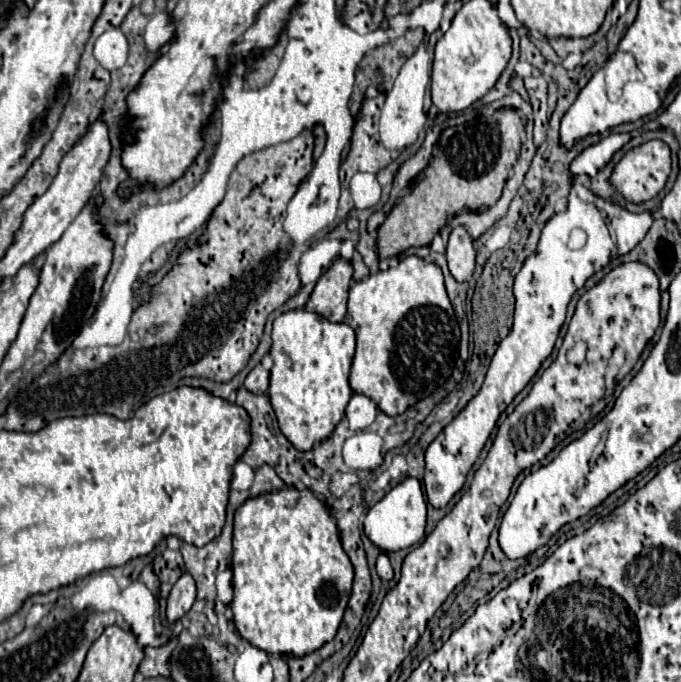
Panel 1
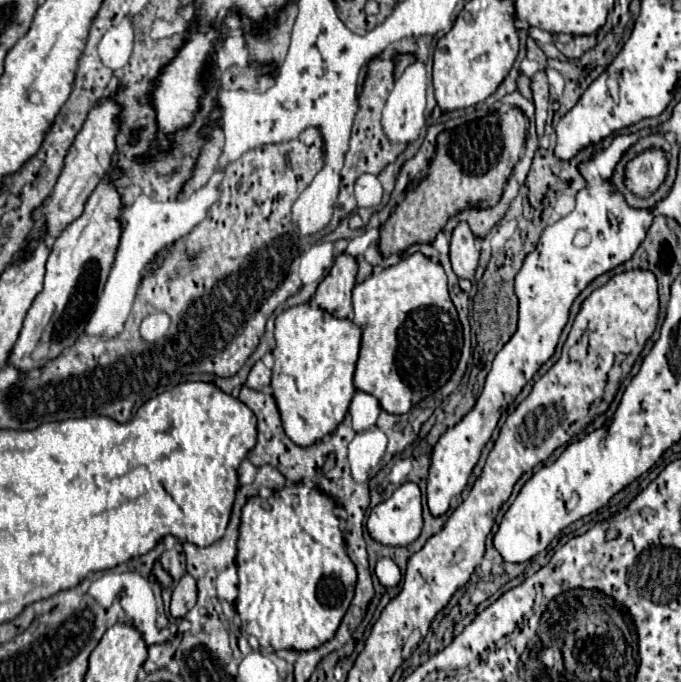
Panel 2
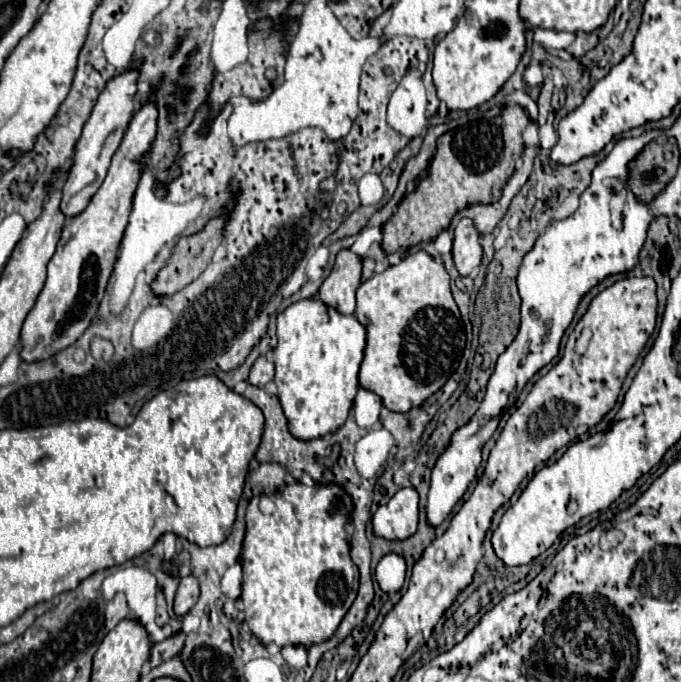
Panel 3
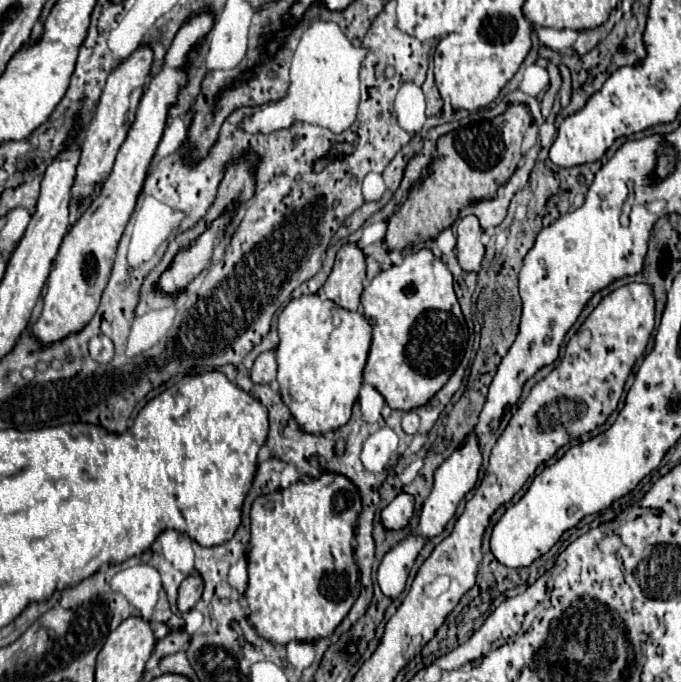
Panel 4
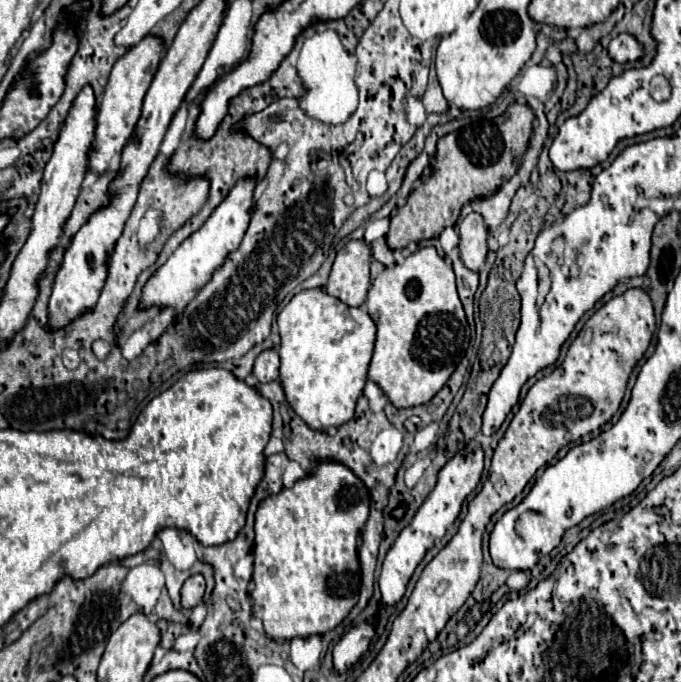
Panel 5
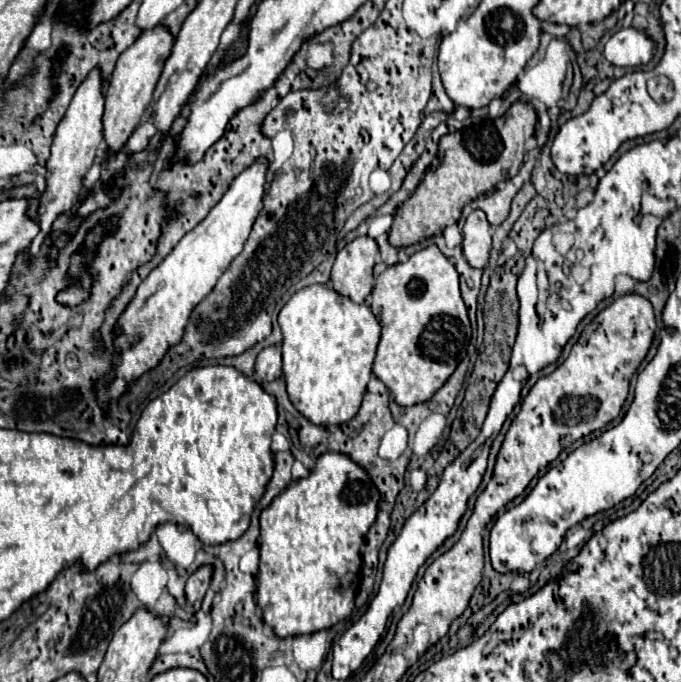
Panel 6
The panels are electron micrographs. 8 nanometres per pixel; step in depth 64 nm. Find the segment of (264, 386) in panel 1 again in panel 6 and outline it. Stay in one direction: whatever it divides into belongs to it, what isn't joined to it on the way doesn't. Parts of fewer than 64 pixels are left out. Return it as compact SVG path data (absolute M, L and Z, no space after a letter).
M278 346L264 348L256 358L256 374L262 382L272 382L282 376L282 356Z

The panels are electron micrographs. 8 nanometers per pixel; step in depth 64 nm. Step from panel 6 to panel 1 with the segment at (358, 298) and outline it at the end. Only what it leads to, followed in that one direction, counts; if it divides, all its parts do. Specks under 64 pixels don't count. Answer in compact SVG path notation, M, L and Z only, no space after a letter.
M336 260L316 282L310 304L312 312L324 316L330 322L342 322L346 316L348 288L352 282L352 266L348 260Z

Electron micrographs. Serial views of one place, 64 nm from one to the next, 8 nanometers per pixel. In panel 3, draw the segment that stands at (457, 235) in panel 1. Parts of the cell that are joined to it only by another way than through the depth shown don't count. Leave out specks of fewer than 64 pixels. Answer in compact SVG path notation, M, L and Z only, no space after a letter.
M462 218L454 230L452 256L460 276L474 276L474 272L480 266L482 246L480 246L480 234L476 232L476 228L472 228L472 220L468 218Z

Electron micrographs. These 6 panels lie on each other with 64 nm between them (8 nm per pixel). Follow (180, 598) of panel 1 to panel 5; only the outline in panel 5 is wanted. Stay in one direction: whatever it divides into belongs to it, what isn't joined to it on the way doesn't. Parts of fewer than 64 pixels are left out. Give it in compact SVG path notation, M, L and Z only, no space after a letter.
M202 574L190 576L190 578L184 582L182 590L180 590L182 608L194 608L196 604L200 604L202 598L204 598L204 590L206 590L204 576L202 576Z

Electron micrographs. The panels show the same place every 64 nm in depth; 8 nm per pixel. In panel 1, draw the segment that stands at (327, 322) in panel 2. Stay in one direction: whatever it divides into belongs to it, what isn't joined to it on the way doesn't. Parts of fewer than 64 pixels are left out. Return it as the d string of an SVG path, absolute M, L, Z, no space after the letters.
M308 308L290 310L274 320L272 328L272 348L270 356L274 360L274 366L270 370L270 404L274 408L280 432L288 438L288 442L300 450L310 450L316 442L328 438L334 430L334 426L344 418L344 408L352 396L350 384L348 384L348 372L352 366L352 356L356 350L356 336L348 324L332 324L324 320L322 316L316 316L316 312Z

